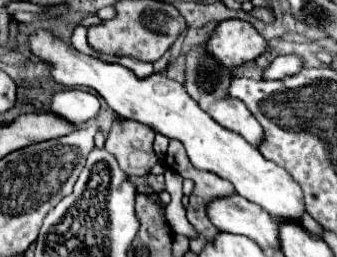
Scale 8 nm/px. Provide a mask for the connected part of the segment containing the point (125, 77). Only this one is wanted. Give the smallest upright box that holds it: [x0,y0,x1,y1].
[29,28,305,222]

